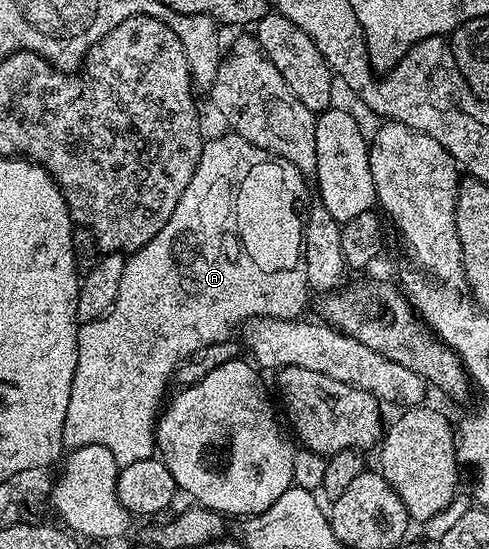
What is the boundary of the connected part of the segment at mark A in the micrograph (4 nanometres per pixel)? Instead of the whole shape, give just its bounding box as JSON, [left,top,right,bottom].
[64,131,310,465]

